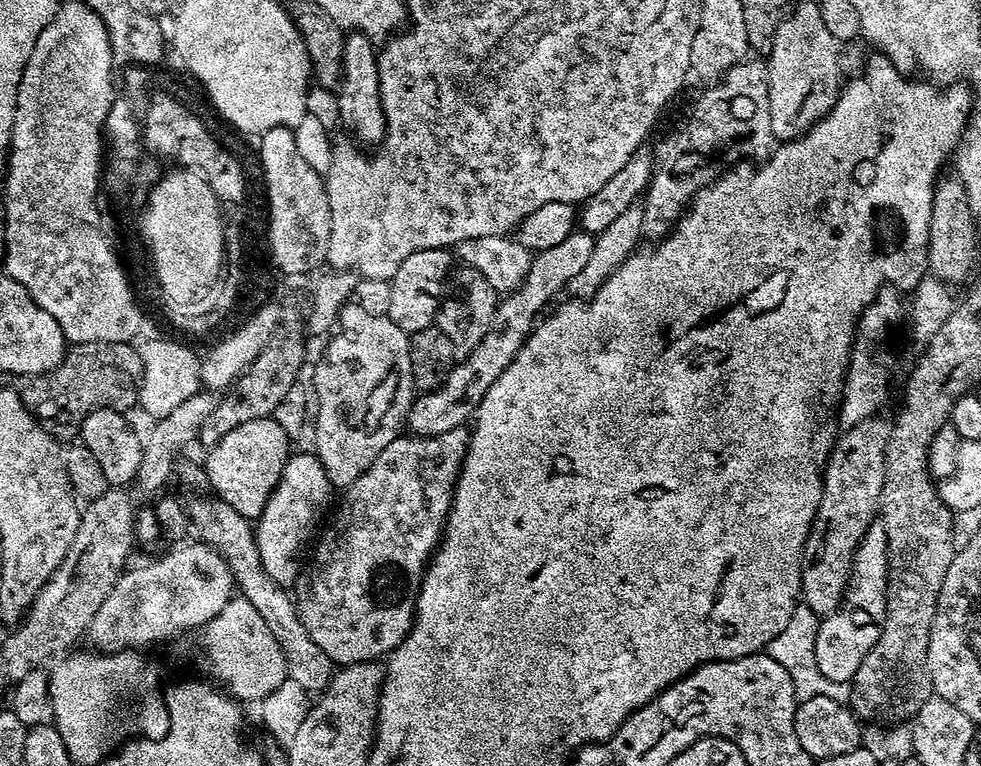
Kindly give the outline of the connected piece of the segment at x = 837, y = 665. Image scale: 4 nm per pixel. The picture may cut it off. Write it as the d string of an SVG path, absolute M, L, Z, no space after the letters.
M883 523L871 524L854 554L854 566L848 579L848 589L844 591L844 600L834 614L823 617L820 621L818 638L814 644L814 658L818 662L818 670L830 678L830 682L847 684L858 674L858 666L862 666L862 658L874 650L878 638L886 622L886 606L888 605L888 543Z

